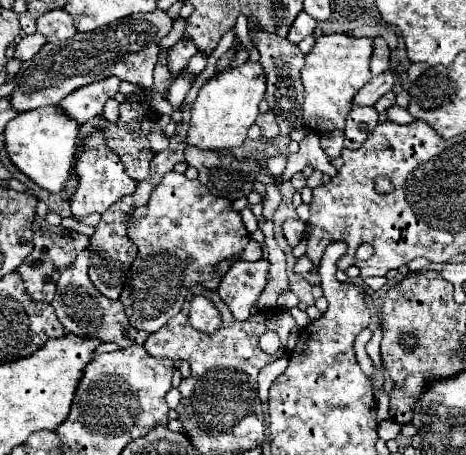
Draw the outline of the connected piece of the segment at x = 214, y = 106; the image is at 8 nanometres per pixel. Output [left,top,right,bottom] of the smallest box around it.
[186,61,266,151]

